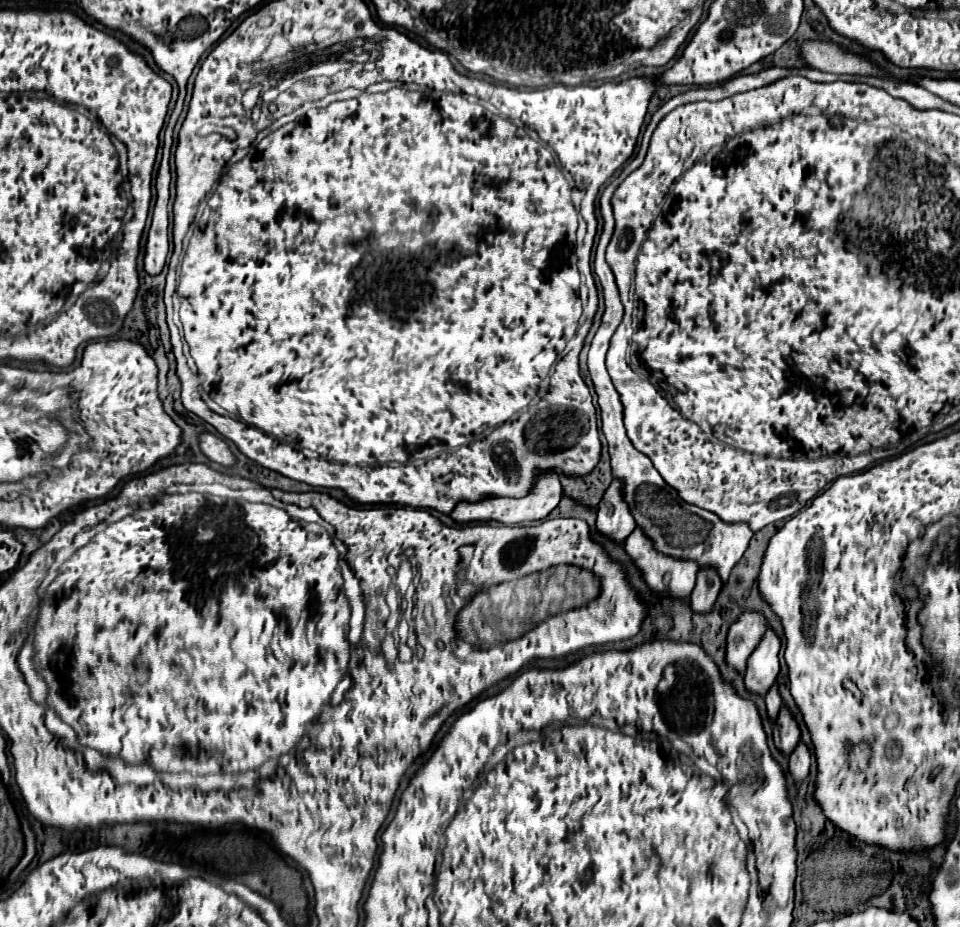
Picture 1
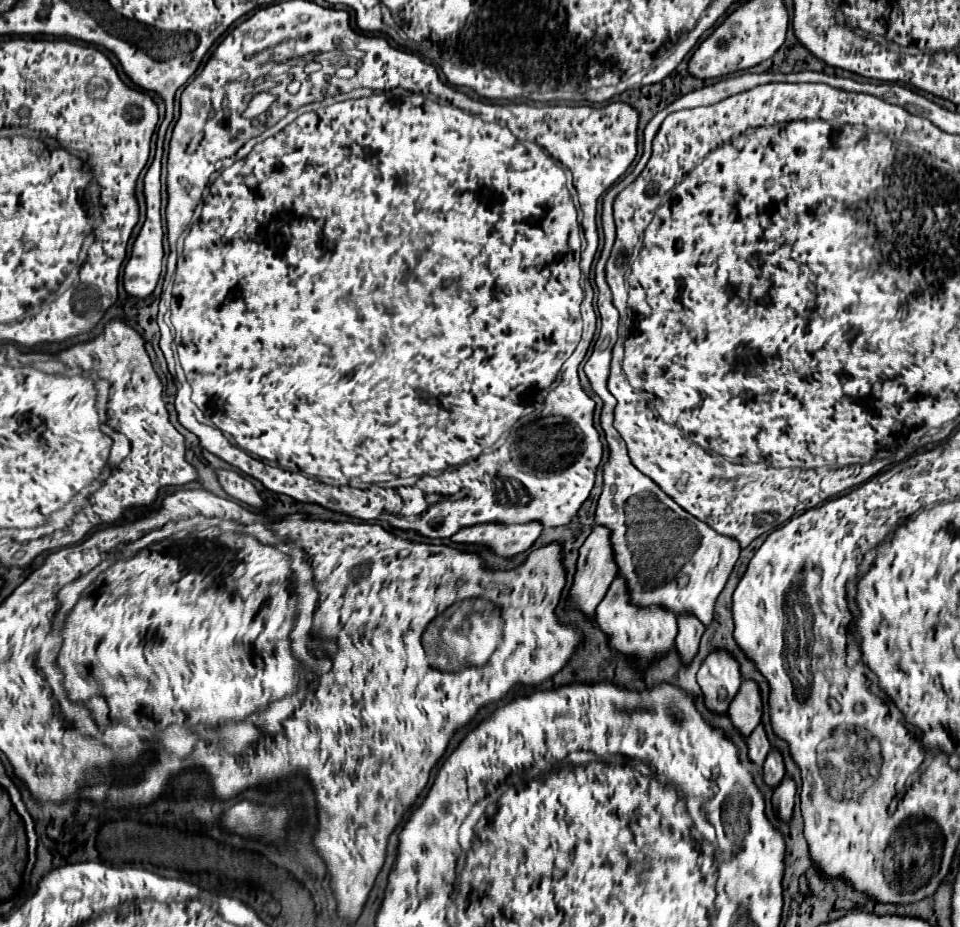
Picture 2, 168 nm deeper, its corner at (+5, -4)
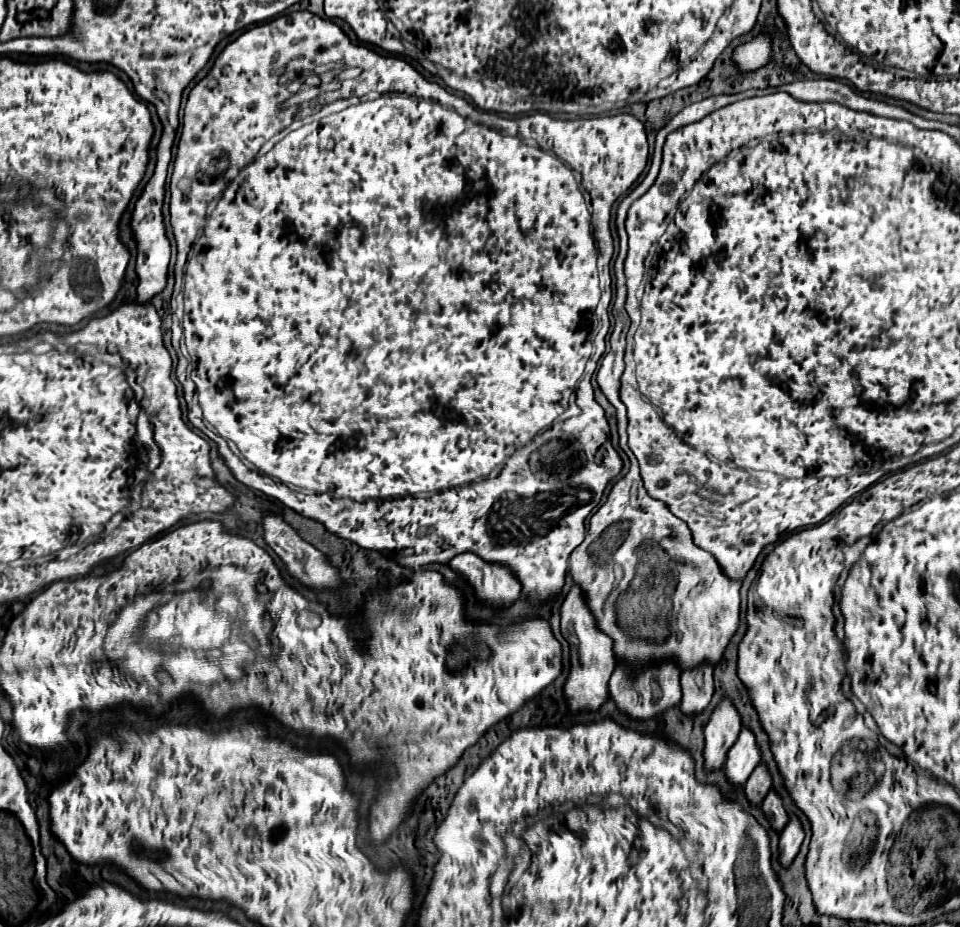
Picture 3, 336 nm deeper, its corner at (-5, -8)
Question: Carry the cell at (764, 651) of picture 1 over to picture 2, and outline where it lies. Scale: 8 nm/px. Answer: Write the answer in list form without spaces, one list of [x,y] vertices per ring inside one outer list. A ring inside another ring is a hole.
[[[743,680],[735,698],[729,706],[731,722],[741,730],[743,736],[749,736],[751,730],[759,724],[763,712],[761,688],[755,680]]]

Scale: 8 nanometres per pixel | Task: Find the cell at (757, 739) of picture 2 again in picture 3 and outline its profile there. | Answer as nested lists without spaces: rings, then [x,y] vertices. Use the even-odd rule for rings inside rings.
[[[763,764],[757,766],[757,770],[751,774],[751,778],[745,784],[745,798],[751,804],[761,804],[771,788],[771,776]]]

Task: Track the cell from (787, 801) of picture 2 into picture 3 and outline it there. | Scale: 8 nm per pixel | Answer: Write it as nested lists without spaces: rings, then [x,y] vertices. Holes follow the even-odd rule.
[[[793,816],[779,838],[779,864],[783,868],[791,866],[793,858],[799,852],[801,842],[803,842],[803,828],[801,828],[801,822]]]

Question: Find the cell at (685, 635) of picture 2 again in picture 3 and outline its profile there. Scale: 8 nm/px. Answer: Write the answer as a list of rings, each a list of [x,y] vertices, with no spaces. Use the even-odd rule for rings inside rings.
[[[699,666],[697,670],[681,674],[681,688],[683,688],[681,712],[691,718],[699,716],[709,706],[715,694],[713,670],[709,670],[709,666]]]

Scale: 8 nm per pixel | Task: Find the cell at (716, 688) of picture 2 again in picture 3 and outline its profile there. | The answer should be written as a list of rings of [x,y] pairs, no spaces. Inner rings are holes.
[[[723,700],[711,714],[709,724],[705,726],[705,748],[703,748],[703,766],[707,772],[721,770],[729,748],[737,742],[741,732],[741,720],[735,706],[729,700]]]

